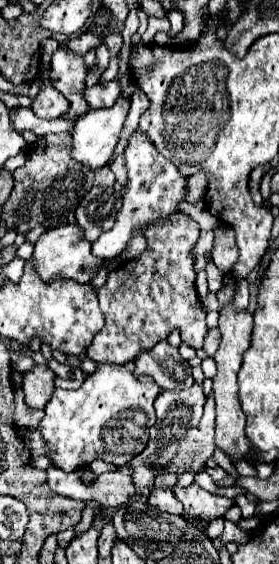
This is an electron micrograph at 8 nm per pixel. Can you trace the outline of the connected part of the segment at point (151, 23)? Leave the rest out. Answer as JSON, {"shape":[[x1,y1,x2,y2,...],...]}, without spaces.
{"shape":[[149,16,147,30,145,34,141,36,141,39,145,43,152,43,153,37,158,31,168,32,169,30,170,22,167,18,162,19]]}

